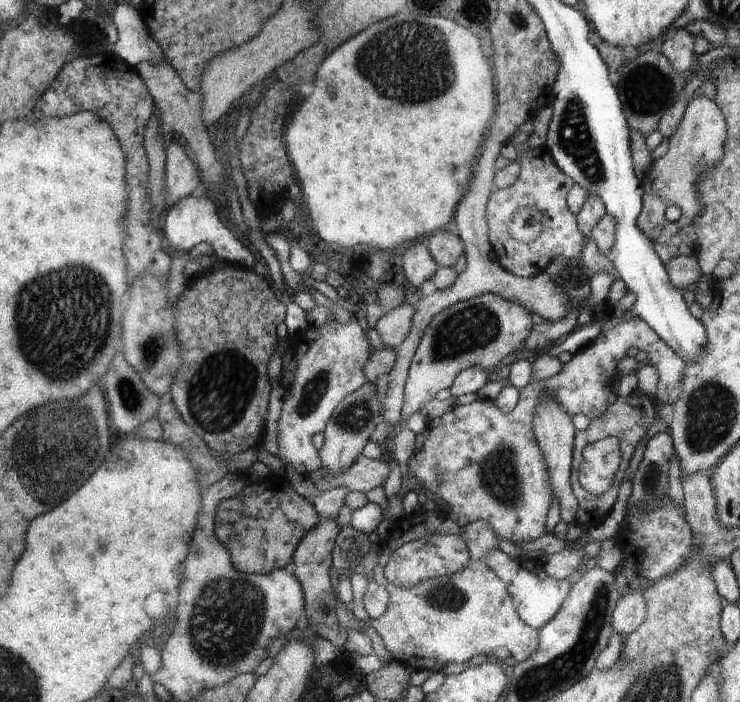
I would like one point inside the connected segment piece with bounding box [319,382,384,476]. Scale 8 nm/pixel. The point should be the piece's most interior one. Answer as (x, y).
(350, 428)

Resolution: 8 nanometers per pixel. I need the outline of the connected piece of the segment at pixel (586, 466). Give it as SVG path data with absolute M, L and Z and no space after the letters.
M603 438L585 447L584 458L578 470L579 480L587 494L603 494L614 479L620 463L616 438Z

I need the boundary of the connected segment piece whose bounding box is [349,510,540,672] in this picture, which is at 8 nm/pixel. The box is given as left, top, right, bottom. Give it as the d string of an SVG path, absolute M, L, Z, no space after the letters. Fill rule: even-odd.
M423 510L421 514L413 514L405 520L399 522L397 528L392 529L389 534L392 538L386 540L385 548L380 552L382 561L377 564L377 568L373 570L373 578L379 586L383 586L388 592L389 602L386 611L378 618L371 618L365 610L365 592L369 586L369 578L365 574L354 572L350 576L350 582L353 590L353 604L350 612L365 625L372 626L374 630L382 638L385 647L391 652L392 660L406 664L414 670L429 670L432 672L440 672L441 668L445 668L447 664L465 664L467 660L484 654L485 656L494 656L499 660L503 660L511 667L521 664L521 662L529 660L537 650L539 650L540 630L529 626L517 612L516 605L513 604L513 599L509 590L497 572L493 568L489 568L489 564L485 562L487 556L491 554L491 550L499 548L497 540L501 540L497 532L493 530L493 526L485 520L461 526L457 521L452 520L446 514L440 511ZM450 533L458 533L462 540L470 547L469 566L457 574L444 576L439 578L431 578L425 580L421 584L417 584L415 588L399 588L395 584L391 584L385 576L385 567L388 559L392 554L395 554L403 544L409 544L410 541L417 539L426 540L432 535L449 535Z

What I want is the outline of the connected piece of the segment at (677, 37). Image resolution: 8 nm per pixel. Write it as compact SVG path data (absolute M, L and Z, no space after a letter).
M671 29L657 50L679 73L689 73L696 62L692 51L693 36L685 29Z

